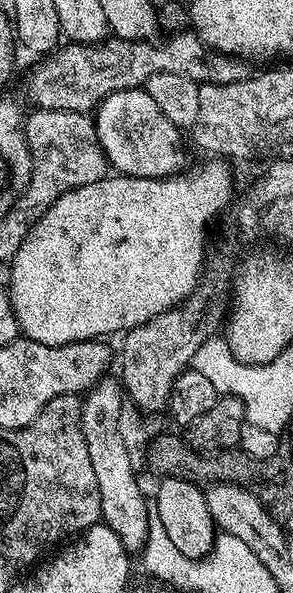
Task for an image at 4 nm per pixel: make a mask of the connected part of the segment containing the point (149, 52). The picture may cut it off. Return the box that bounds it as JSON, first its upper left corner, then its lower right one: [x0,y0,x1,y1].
[24,31,247,114]

